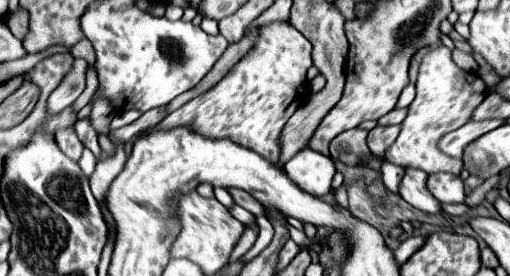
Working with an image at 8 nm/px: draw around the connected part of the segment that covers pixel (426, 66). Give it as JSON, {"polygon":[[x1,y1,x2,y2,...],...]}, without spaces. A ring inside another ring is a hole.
{"polygon":[[437,46,423,56,417,76,417,96,411,102,405,120,401,122,401,132,397,140,387,148,385,160,397,166,413,166,425,170,427,174,435,172,451,172,459,174,463,168,461,160,451,160,437,150,437,140,469,122,471,112,483,102,487,96,487,86,477,74,467,74,455,66,451,60,451,52,445,46]]}

